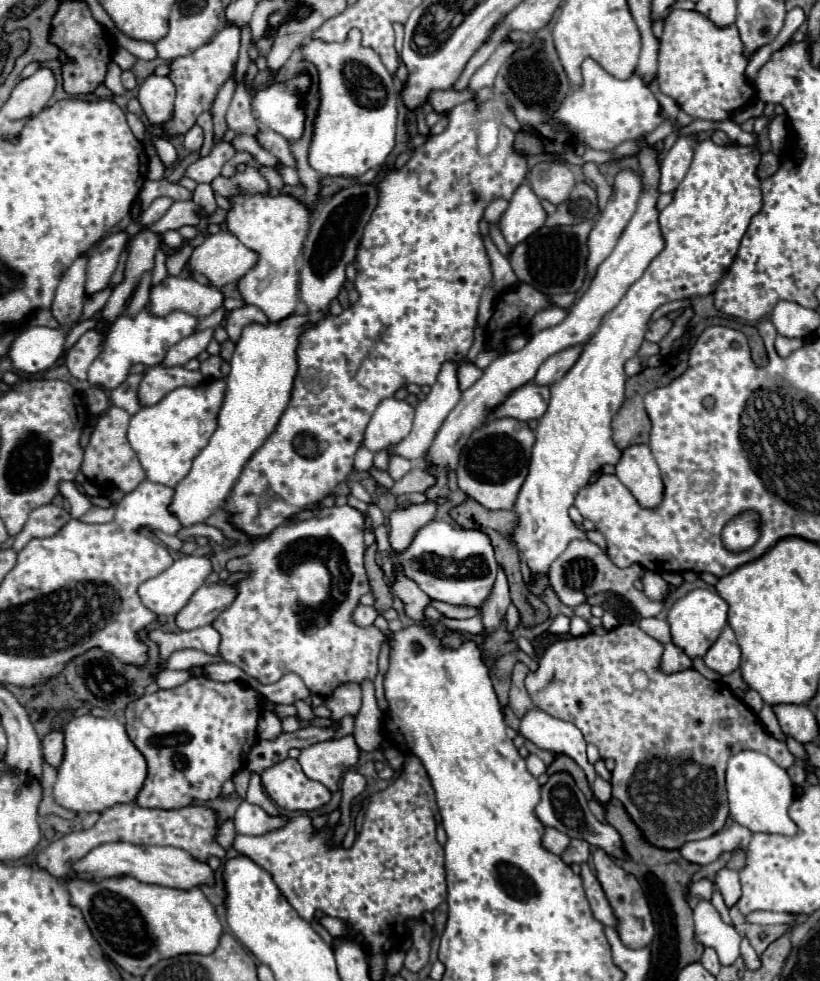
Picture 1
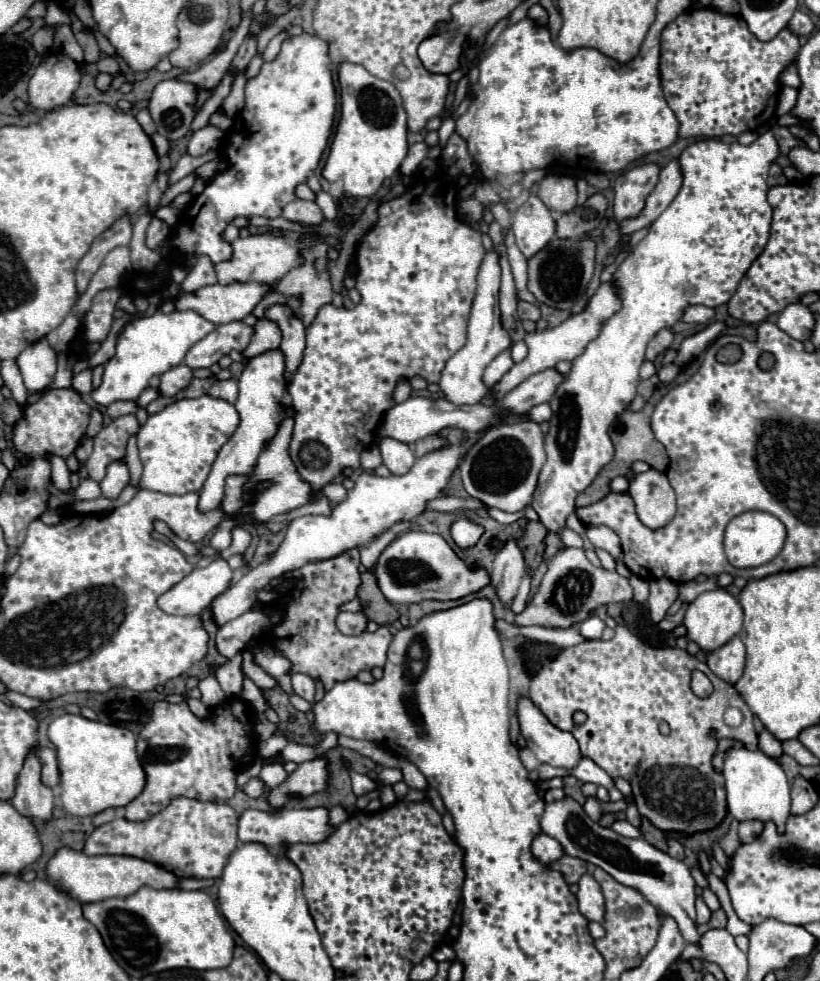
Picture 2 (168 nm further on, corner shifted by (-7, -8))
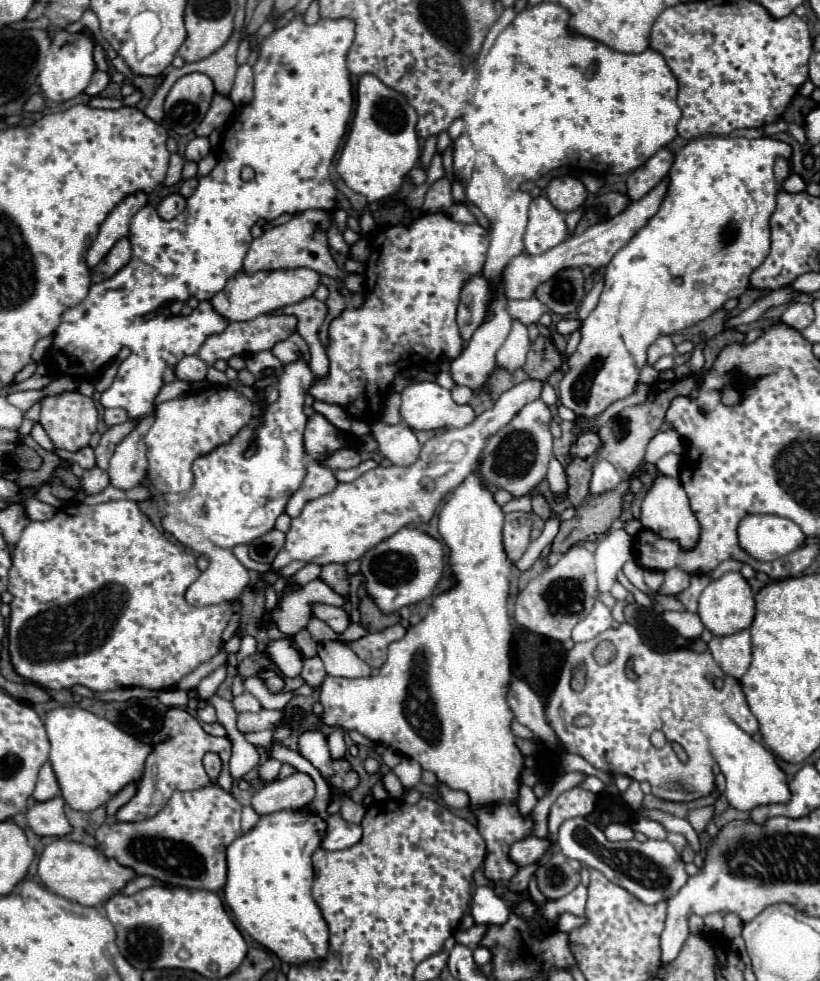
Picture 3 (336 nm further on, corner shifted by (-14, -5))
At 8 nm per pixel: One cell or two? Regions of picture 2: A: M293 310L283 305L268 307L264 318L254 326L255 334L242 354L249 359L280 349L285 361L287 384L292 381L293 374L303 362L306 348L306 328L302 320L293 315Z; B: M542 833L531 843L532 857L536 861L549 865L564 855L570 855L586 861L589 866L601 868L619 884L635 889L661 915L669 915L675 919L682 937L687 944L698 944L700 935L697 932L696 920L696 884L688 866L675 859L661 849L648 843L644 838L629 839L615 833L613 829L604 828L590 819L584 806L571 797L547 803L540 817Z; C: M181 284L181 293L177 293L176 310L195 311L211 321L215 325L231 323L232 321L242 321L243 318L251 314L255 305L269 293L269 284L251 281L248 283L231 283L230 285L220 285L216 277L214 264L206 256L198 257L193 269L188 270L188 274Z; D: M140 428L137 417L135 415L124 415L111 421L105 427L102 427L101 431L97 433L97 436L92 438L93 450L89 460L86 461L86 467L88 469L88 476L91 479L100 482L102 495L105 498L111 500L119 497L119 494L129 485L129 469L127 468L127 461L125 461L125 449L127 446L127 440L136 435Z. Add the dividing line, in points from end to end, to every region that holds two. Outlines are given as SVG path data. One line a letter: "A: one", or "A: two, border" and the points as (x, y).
A: two, border (264, 318), (272, 320), (280, 330), (279, 348)
B: two, border (542, 832), (552, 836), (560, 844), (564, 853)
C: two, border (217, 283), (201, 286), (192, 292), (183, 292)
D: two, border (123, 458), (113, 460), (106, 467), (104, 477), (100, 482)

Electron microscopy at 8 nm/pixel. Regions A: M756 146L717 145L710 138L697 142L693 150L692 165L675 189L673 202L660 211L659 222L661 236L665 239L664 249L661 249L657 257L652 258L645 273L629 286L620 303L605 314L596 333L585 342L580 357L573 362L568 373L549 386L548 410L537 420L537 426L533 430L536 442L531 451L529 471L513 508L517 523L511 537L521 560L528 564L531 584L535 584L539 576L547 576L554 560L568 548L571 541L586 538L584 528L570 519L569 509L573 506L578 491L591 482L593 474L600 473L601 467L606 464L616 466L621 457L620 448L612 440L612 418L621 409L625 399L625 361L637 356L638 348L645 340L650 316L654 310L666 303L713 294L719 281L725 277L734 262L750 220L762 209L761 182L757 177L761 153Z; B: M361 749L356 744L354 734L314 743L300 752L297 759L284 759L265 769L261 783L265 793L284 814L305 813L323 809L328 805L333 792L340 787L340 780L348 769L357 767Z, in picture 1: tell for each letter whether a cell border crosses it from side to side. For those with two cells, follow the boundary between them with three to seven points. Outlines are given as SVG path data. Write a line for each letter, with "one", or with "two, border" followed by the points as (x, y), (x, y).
A: one
B: two, border (297, 758), (301, 770), (306, 775), (323, 783), (332, 792)

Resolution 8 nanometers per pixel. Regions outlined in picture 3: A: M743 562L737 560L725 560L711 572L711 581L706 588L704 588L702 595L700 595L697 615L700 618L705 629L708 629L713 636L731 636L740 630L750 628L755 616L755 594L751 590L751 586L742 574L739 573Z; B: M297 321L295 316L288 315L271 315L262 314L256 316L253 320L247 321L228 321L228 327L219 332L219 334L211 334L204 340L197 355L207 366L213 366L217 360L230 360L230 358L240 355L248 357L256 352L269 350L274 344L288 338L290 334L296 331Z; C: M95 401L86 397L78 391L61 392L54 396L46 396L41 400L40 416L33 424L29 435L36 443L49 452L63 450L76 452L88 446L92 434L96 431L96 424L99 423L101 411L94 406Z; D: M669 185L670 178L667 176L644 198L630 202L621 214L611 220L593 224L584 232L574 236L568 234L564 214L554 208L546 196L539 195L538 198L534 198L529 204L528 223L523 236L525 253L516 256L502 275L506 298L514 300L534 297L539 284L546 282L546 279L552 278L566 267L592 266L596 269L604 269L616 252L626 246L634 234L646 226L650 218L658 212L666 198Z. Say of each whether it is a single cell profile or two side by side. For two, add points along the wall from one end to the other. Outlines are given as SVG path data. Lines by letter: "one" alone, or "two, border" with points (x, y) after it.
A: two, border (738, 571), (727, 571), (719, 577), (711, 579)
B: one
C: two, border (38, 420), (45, 433), (58, 449)
D: two, border (568, 234), (560, 243), (543, 253), (525, 253)

